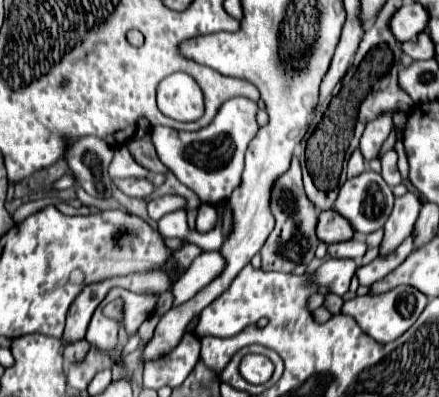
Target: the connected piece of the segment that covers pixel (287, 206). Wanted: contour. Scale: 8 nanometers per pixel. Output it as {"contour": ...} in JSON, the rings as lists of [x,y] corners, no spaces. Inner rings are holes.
{"contour":[[[296,155],[292,157],[290,169],[278,177],[272,189],[270,197],[270,211],[274,213],[276,225],[274,231],[268,235],[266,243],[262,245],[262,269],[264,271],[282,271],[290,273],[296,265],[302,263],[302,257],[306,251],[316,251],[318,247],[318,237],[316,237],[316,223],[318,223],[318,211],[316,207],[308,201],[304,187],[302,187],[302,173],[300,173],[300,163]]]}

